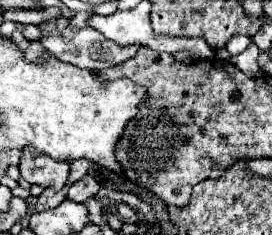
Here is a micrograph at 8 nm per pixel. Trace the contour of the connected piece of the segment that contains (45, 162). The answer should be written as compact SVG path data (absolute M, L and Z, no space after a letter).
M22 152L18 170L28 184L38 184L58 192L68 180L70 164L48 160L48 156L32 156L32 152Z

